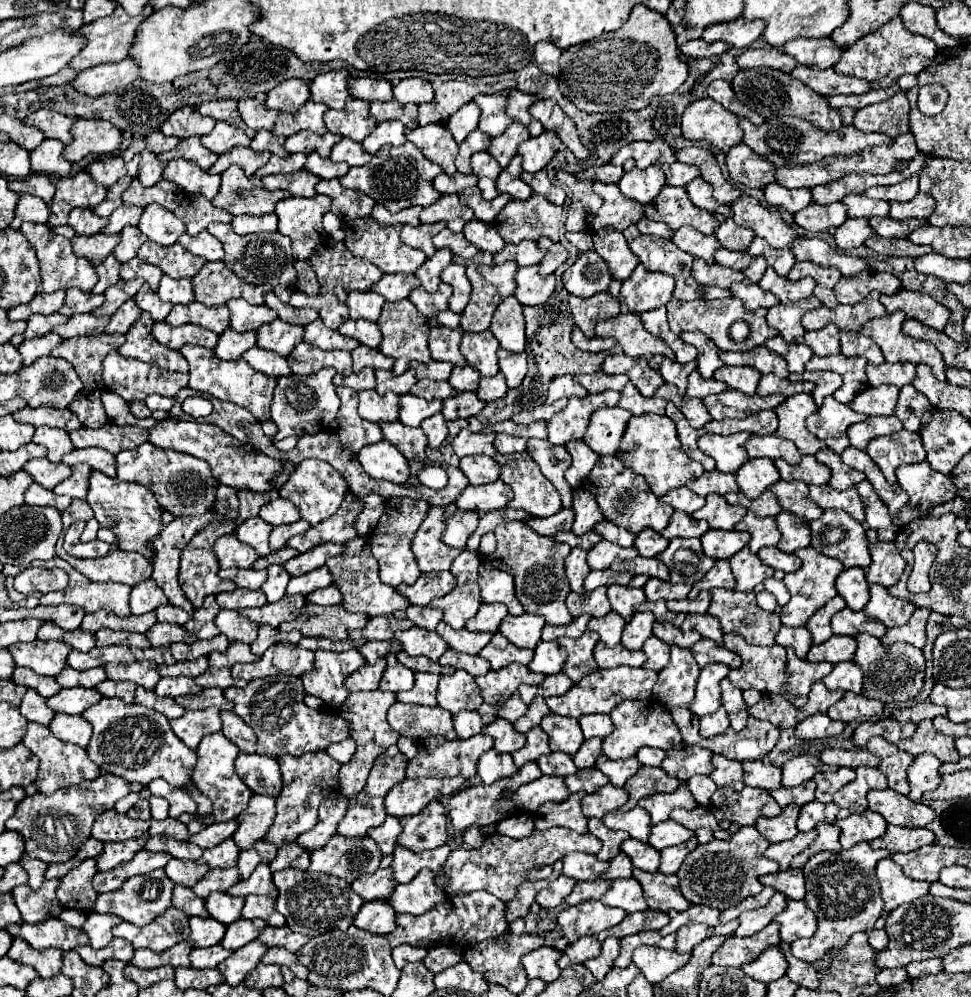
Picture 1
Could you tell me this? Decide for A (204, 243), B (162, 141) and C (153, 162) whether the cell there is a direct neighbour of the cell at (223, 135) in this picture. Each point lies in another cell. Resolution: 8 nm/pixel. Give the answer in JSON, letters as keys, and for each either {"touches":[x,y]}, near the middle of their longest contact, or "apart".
{"A":"apart","B":"apart","C":"apart"}

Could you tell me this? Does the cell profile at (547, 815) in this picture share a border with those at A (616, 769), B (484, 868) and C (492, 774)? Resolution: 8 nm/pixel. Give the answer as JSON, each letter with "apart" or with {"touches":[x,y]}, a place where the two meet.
{"A":"apart","B":{"touches":[562,827]},"C":"apart"}

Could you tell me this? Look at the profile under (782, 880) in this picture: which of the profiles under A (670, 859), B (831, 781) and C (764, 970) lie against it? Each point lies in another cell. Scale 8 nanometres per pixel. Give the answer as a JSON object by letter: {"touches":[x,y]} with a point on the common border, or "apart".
{"A":"apart","B":"apart","C":"apart"}

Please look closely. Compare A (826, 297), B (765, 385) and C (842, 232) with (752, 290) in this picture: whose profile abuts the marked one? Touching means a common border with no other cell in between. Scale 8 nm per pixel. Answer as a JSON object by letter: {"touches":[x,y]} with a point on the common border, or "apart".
{"A":"apart","B":"apart","C":"apart"}

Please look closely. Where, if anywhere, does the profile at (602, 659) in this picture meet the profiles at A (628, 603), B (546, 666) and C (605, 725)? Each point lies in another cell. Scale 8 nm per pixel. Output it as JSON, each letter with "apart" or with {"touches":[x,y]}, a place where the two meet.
{"A":"apart","B":"apart","C":"apart"}

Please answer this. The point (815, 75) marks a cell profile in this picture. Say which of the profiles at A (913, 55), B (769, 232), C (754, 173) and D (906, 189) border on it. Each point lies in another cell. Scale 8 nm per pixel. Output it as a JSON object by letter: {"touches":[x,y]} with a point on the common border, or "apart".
{"A":{"touches":[854,76]},"B":"apart","C":"apart","D":"apart"}

